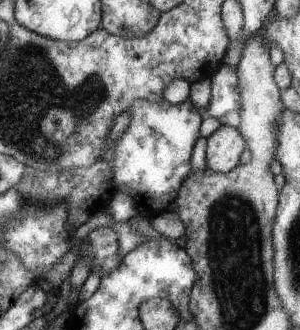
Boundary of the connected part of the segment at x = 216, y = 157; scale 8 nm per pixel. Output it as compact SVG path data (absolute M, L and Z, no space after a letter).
M221 125L207 139L206 167L210 171L228 173L240 164L240 156L248 145L236 127Z

